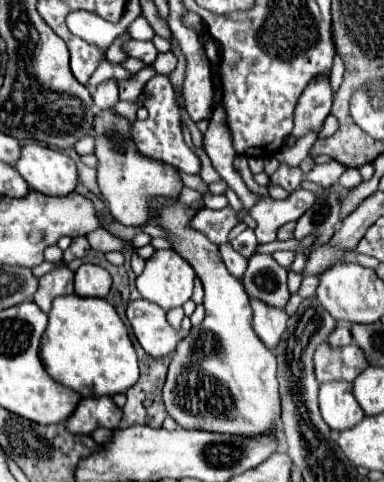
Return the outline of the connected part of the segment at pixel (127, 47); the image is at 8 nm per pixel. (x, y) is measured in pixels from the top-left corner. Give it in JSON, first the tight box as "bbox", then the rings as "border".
{"bbox":[122,39,158,65],"border":[[[130,39],[130,41],[124,41],[122,51],[128,57],[136,57],[136,59],[144,61],[144,65],[150,65],[156,59],[156,55],[158,55],[158,51],[156,51],[152,41],[132,41]]]}

